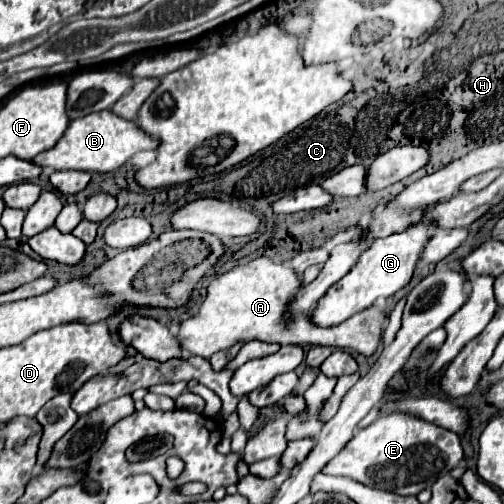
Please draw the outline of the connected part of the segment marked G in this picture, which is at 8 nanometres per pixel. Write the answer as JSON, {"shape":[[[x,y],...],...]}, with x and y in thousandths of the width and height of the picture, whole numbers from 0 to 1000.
{"shape":[[[833,437],[806,452],[802,460],[782,460],[766,472],[750,472],[738,480],[738,488],[714,508],[706,528],[675,552],[639,595],[631,595],[631,607],[619,615],[619,639],[631,647],[663,647],[675,643],[679,635],[702,627],[706,619],[730,611],[742,603],[750,591],[774,591],[782,587],[794,571],[802,571],[825,532],[825,520],[837,508],[841,488],[853,476],[853,448],[857,440]]]}

